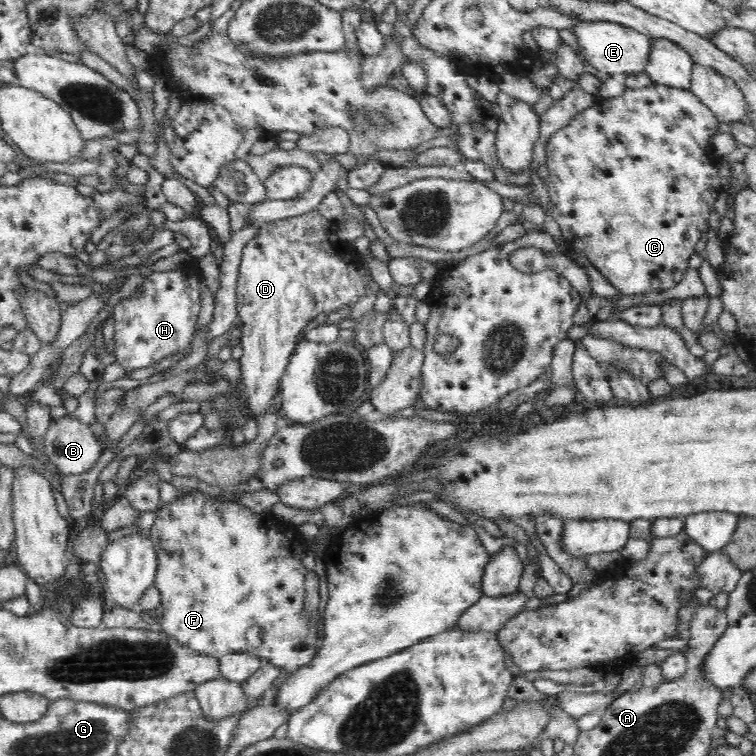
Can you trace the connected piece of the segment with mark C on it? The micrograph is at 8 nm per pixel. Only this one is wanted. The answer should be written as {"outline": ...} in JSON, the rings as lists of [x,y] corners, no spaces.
{"outline":[[[650,82],[648,86],[634,89],[627,88],[624,90],[624,92],[622,92],[622,94],[620,94],[620,96],[616,96],[616,98],[608,98],[604,100],[602,97],[596,96],[594,104],[588,106],[588,108],[584,108],[584,110],[580,110],[580,112],[578,112],[578,114],[576,114],[576,116],[574,116],[574,118],[572,118],[572,120],[566,124],[566,126],[562,126],[560,130],[552,132],[552,134],[546,138],[546,142],[544,142],[544,149],[546,149],[545,163],[549,172],[546,178],[547,190],[549,194],[548,208],[551,210],[552,218],[554,218],[558,224],[558,229],[561,229],[568,249],[574,250],[578,254],[585,255],[607,278],[607,280],[610,281],[611,284],[617,289],[621,290],[623,294],[634,295],[639,293],[664,291],[668,290],[668,288],[672,288],[674,284],[678,284],[678,281],[682,278],[684,272],[686,272],[689,268],[688,260],[690,256],[695,253],[694,245],[696,242],[698,242],[700,235],[708,226],[708,216],[710,214],[710,210],[714,209],[714,202],[716,202],[716,198],[718,198],[718,195],[724,191],[722,182],[720,181],[720,168],[718,167],[719,157],[714,154],[714,148],[711,144],[712,137],[715,134],[718,134],[721,124],[722,123],[719,121],[719,119],[716,118],[716,115],[690,89],[686,90]]]}

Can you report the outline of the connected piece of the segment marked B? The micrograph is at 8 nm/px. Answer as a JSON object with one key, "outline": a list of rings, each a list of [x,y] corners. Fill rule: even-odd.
{"outline":[[[70,415],[52,418],[44,434],[44,453],[66,477],[89,471],[102,451],[90,425]]]}

